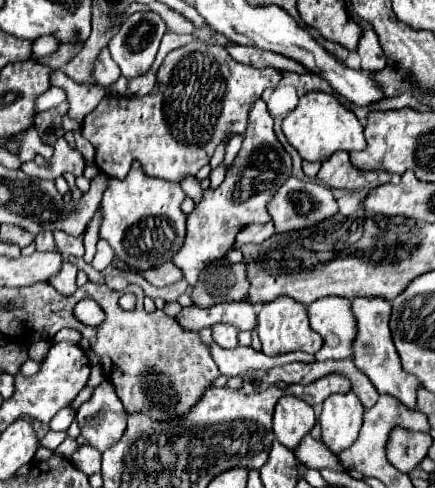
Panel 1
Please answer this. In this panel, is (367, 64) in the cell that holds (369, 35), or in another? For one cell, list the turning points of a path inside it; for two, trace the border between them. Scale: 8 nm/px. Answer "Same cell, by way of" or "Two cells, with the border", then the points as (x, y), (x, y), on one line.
Same cell, by way of (371, 50)

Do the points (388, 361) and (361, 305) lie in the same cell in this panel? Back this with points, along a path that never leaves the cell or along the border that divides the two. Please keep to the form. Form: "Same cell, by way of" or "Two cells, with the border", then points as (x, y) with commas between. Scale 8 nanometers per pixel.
Same cell, by way of (390, 362), (390, 350)

